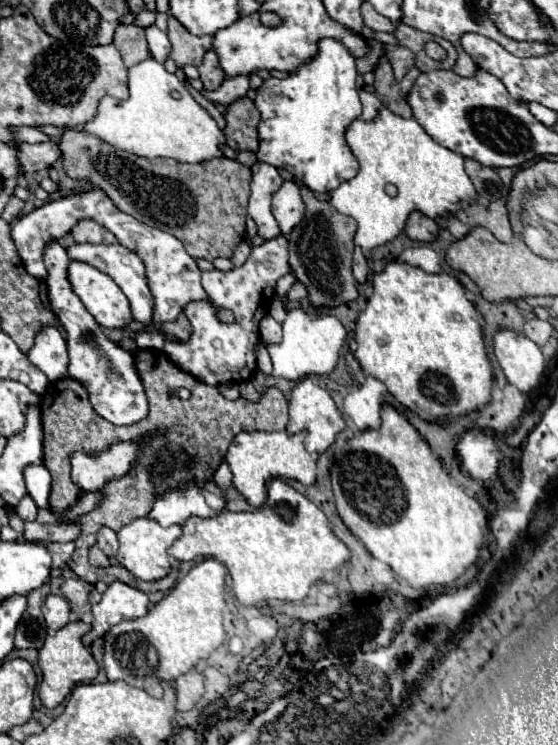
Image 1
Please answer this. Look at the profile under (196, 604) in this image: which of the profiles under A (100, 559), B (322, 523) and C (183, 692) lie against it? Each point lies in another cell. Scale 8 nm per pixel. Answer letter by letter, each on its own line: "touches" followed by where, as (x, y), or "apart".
A: apart
B: touches (210, 557)
C: touches (183, 673)

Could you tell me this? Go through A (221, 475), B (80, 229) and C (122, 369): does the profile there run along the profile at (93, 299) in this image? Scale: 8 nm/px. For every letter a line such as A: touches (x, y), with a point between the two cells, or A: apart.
A: apart
B: apart
C: touches (80, 299)

